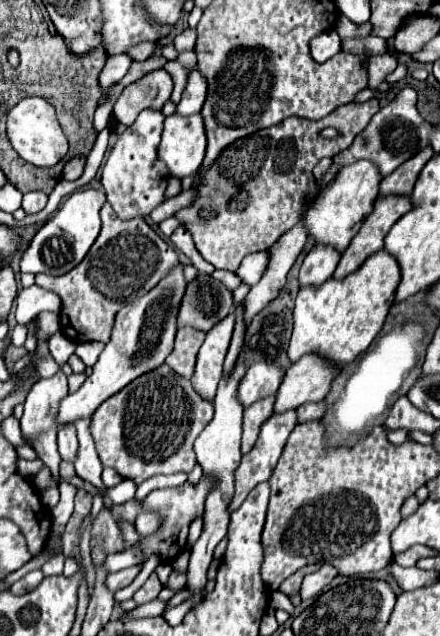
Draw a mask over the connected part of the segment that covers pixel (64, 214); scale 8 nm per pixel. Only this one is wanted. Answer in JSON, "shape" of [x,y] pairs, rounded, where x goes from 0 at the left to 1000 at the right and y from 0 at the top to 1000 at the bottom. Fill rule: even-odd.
{"shape":[[[191,296],[191,299],[173,299],[168,305],[159,305],[141,318],[141,324],[118,336],[118,343],[73,374],[64,393],[50,403],[45,425],[73,428],[73,431],[100,428],[118,434],[141,434],[159,428],[164,421],[173,421],[227,365],[227,352],[232,352],[227,327],[236,318],[241,318],[241,305],[214,296]]]}

